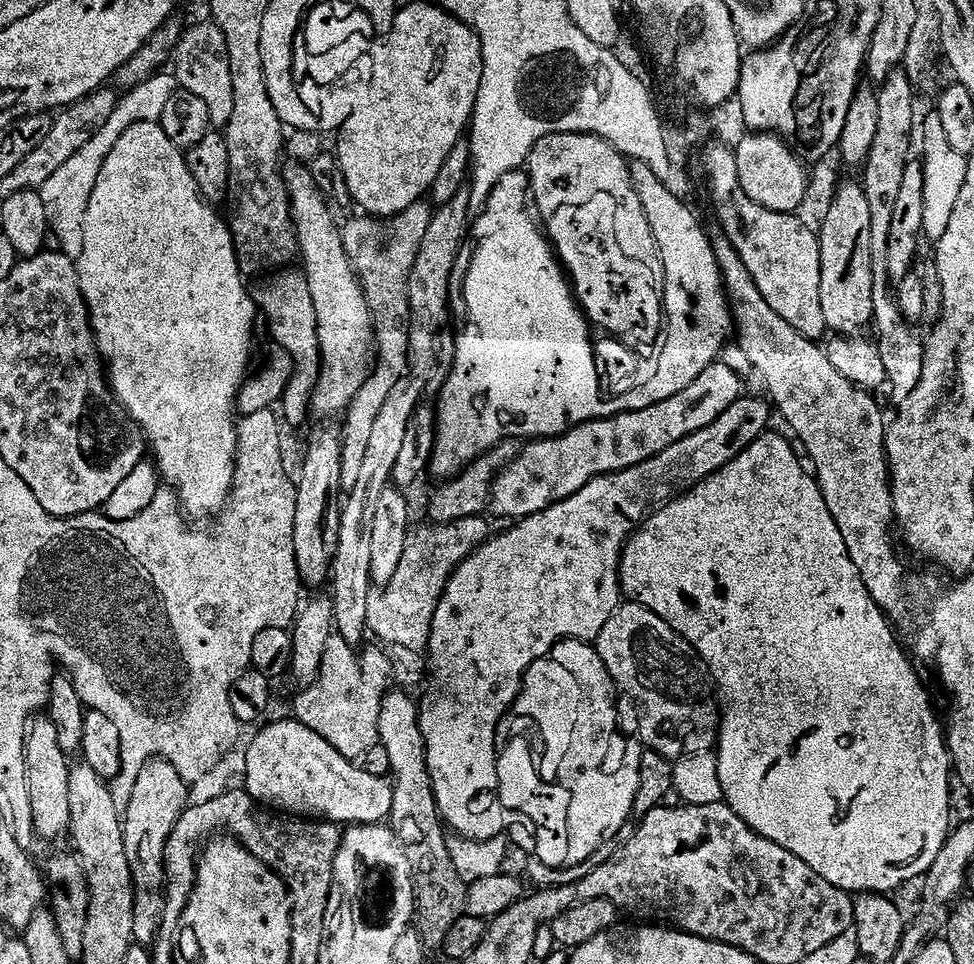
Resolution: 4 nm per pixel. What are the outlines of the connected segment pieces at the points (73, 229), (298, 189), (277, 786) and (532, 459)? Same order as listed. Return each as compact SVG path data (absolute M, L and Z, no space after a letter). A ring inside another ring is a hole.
M164 75L151 76L146 82L127 89L123 93L124 96L121 95L117 99L114 114L110 114L106 126L102 126L102 130L98 130L98 134L94 134L94 138L90 138L90 142L86 142L86 146L82 146L82 150L78 150L78 154L74 154L74 158L70 158L70 162L66 162L66 166L57 170L54 178L50 178L50 182L46 182L38 189L42 202L46 206L51 235L55 239L56 236L60 239L58 248L64 255L78 258L82 252L86 206L90 202L90 194L98 182L98 174L102 170L110 150L114 150L118 138L122 138L122 134L126 134L126 130L130 130L130 126L134 126L138 122L159 121L162 110L166 110L166 102L170 102L170 98L176 95L178 81L175 75Z
M288 162L283 165L284 186L288 189L288 203L292 205L292 225L296 227L298 256L304 265L302 271L310 282L310 295L314 298L314 310L318 314L318 342L320 343L320 377L318 386L312 395L311 411L320 416L343 417L351 408L358 390L374 372L374 325L372 311L356 271L348 261L344 249L344 237L341 229L332 221L333 209L329 201L316 187L309 169L299 162Z
M295 718L280 720L277 724L261 727L258 738L249 745L246 754L246 791L257 804L288 818L311 818L313 821L331 821L339 826L358 824L384 824L391 817L394 806L394 790L388 776L375 776L363 767L350 766L350 762L326 738L314 734Z
M717 362L711 364L694 382L676 390L681 392L657 404L655 401L635 412L620 412L606 420L577 424L569 427L562 436L525 443L524 453L493 479L490 512L505 516L508 522L525 520L552 504L570 498L596 476L621 472L654 458L659 452L701 432L710 426L710 422L726 414L726 410L730 410L730 406L745 395L744 383L738 374L734 374L734 370L730 370L730 366Z

